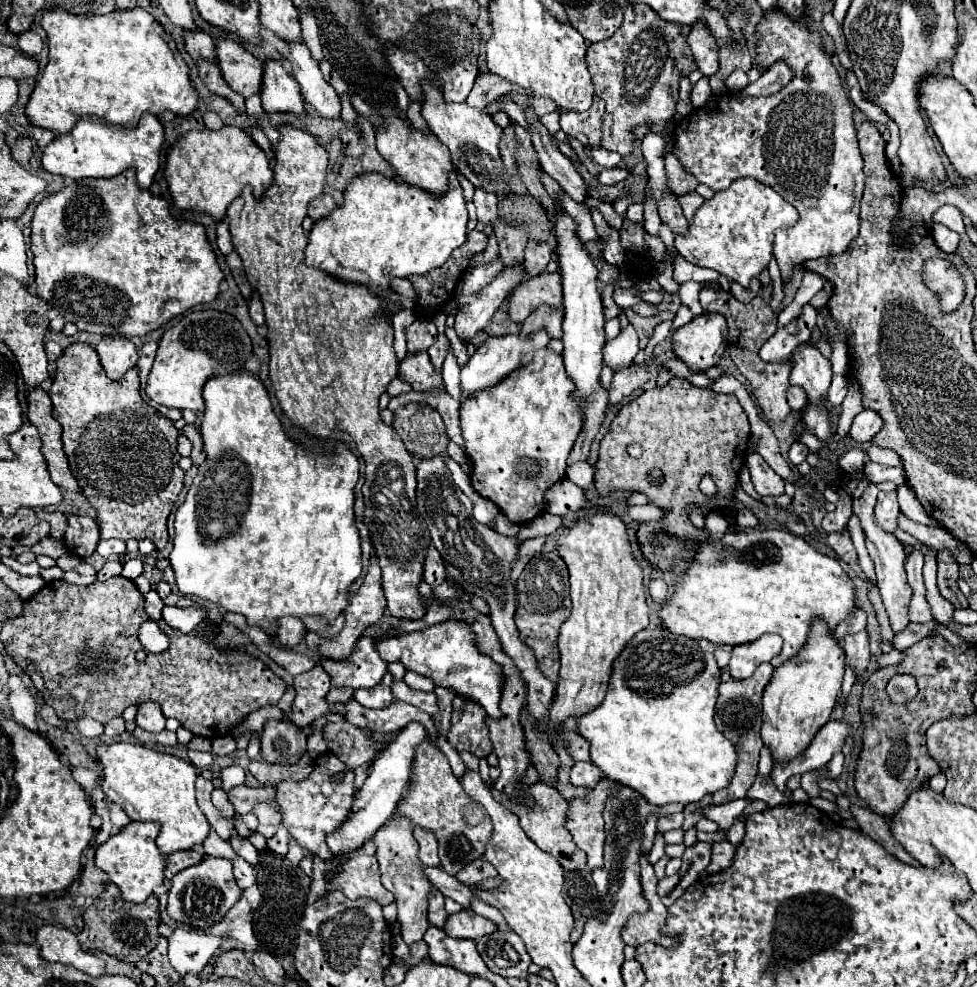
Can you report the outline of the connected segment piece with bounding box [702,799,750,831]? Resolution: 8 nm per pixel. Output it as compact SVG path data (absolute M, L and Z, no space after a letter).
M740 799L740 801L730 801L730 803L722 803L722 805L708 805L702 809L704 817L714 821L720 829L728 831L732 827L732 823L736 821L738 815L742 815L744 807L750 803L750 799Z

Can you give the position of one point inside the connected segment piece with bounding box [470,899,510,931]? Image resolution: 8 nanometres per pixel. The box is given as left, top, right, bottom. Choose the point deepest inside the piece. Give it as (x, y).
(478, 907)

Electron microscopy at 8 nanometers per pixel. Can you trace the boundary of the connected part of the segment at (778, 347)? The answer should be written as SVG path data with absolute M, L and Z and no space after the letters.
M804 305L802 313L792 319L786 327L780 327L760 349L760 357L764 361L786 361L790 351L810 339L812 329L816 325L816 309L812 305Z

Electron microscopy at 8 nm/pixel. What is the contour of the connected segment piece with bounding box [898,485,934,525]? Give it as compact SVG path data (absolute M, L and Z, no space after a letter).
M908 485L898 487L898 503L900 503L900 511L906 517L910 517L912 521L922 523L922 525L934 525L934 519L930 515L926 515L924 507L920 505L920 501L916 499L914 491L910 491Z

